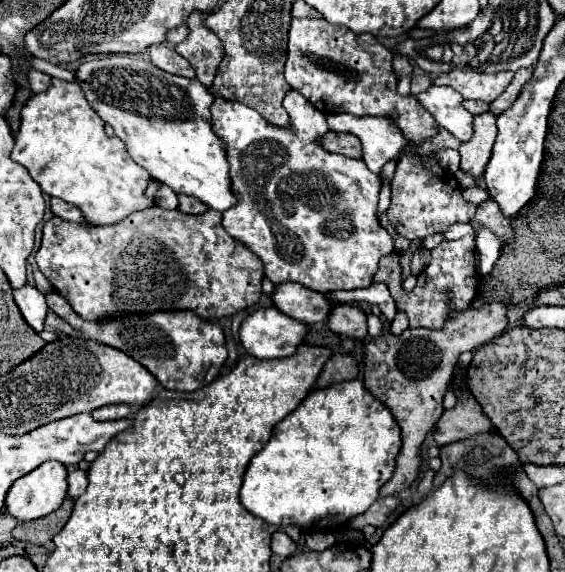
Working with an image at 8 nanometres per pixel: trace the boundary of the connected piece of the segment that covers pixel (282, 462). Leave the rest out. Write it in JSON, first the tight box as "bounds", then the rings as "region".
{"bounds":[240,380,400,530],"region":[[[348,380],[348,382],[340,382],[340,384],[332,384],[328,388],[310,392],[300,406],[290,412],[280,424],[276,424],[274,434],[270,438],[270,442],[252,458],[252,462],[248,464],[248,470],[244,474],[244,484],[240,490],[240,502],[242,506],[252,512],[254,516],[262,518],[266,524],[274,524],[274,526],[286,526],[286,524],[294,524],[302,530],[312,530],[312,528],[320,528],[320,530],[332,530],[336,526],[344,526],[348,520],[352,520],[354,516],[366,512],[380,496],[380,488],[392,478],[394,472],[394,464],[396,464],[396,456],[400,452],[400,428],[394,420],[394,416],[388,412],[388,408],[384,404],[380,404],[380,400],[376,400],[362,384],[362,380]]]}

